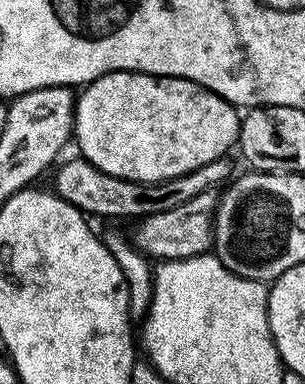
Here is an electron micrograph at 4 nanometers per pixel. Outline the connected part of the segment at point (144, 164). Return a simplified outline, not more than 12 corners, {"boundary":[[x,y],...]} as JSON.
{"boundary":[[110,72],[73,140],[159,184],[226,157],[235,105],[185,78]]}

